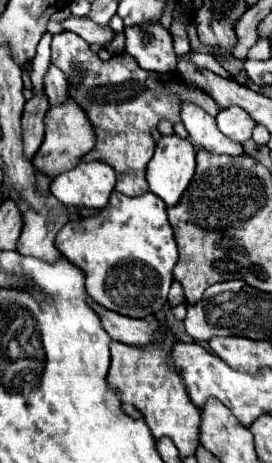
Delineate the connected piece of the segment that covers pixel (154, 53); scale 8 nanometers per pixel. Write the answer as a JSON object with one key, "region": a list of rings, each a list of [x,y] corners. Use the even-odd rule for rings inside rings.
{"region":[[[144,23],[144,25],[126,27],[124,35],[126,35],[124,51],[130,53],[144,71],[176,73],[176,53],[172,49],[172,35],[160,23]]]}

